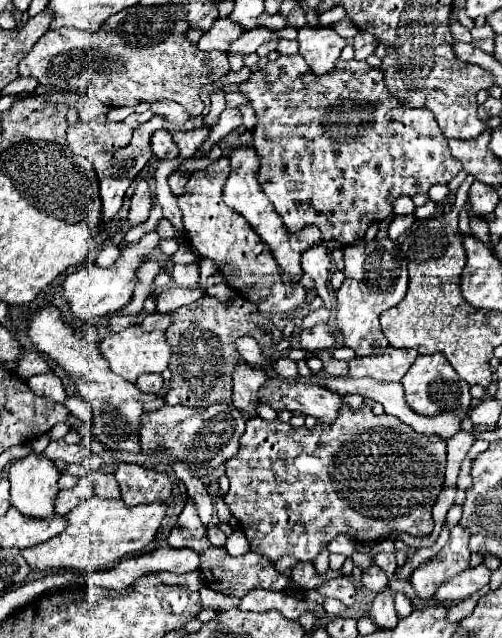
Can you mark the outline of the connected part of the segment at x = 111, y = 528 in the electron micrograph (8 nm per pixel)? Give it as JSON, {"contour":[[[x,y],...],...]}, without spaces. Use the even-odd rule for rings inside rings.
{"contour":[[[92,496],[66,514],[68,528],[62,534],[34,548],[24,548],[21,554],[32,570],[70,569],[78,570],[83,575],[94,572],[110,566],[114,560],[124,556],[140,554],[154,540],[166,510],[166,502],[126,506],[124,500],[102,500]]]}

